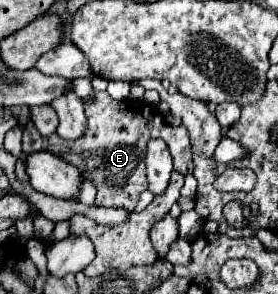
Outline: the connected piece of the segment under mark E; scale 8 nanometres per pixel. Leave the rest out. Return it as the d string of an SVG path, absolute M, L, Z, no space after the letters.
M107 91L95 93L95 103L85 103L85 115L87 115L87 135L83 139L77 139L75 143L67 143L65 139L59 139L59 135L51 135L43 139L39 131L35 131L35 125L29 121L23 127L23 153L37 153L37 151L49 151L63 161L79 167L87 179L91 179L97 187L95 205L99 207L123 207L125 211L133 211L137 205L137 197L147 189L147 177L145 177L145 165L143 165L143 153L147 153L147 141L153 137L163 140L176 140L168 142L174 161L174 170L189 175L193 173L193 155L191 155L191 143L187 129L171 127L163 113L159 113L155 107L147 105L145 101L115 101Z

